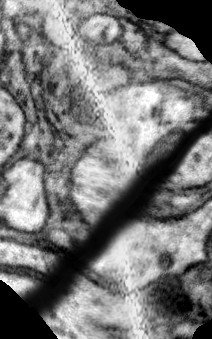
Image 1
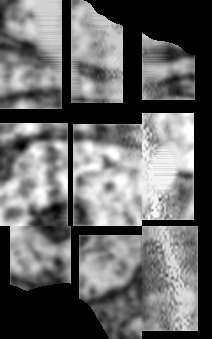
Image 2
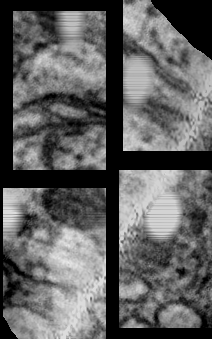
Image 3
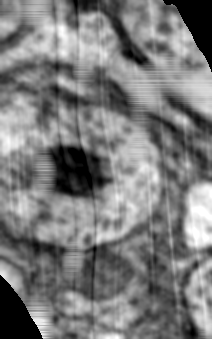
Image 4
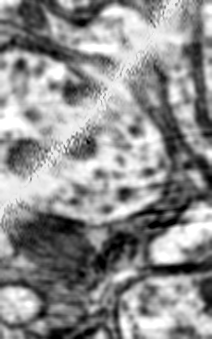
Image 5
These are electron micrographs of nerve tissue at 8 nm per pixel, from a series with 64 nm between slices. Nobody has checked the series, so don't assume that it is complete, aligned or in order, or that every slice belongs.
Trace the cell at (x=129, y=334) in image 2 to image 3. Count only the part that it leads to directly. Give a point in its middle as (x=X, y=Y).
(x=123, y=286)

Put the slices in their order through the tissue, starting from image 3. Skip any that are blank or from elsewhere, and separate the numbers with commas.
3, 4, 1, 5, 2

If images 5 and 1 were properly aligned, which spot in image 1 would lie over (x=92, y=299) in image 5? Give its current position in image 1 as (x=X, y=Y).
(x=40, y=80)

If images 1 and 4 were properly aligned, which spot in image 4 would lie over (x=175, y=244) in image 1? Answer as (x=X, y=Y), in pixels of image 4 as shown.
(x=55, y=31)

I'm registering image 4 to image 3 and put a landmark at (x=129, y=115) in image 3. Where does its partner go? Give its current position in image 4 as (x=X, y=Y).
(x=127, y=124)

